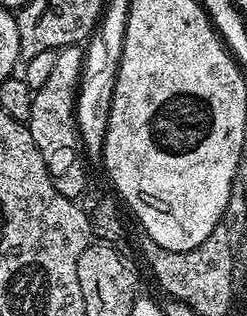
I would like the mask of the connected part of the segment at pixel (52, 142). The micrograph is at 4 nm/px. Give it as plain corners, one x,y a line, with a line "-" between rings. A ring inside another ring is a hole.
64,45
57,50
55,63
44,80
43,87
39,87
33,94
31,103
31,115
28,119
28,127
31,131
31,139
35,139
35,147
39,147
39,155
43,155
43,163
47,163
47,171
55,183
55,191
64,197
80,198
80,193
85,189
85,167
87,157
83,152
80,131
77,129
77,91
81,87
81,78
87,69
87,57
85,61
84,48
81,45

